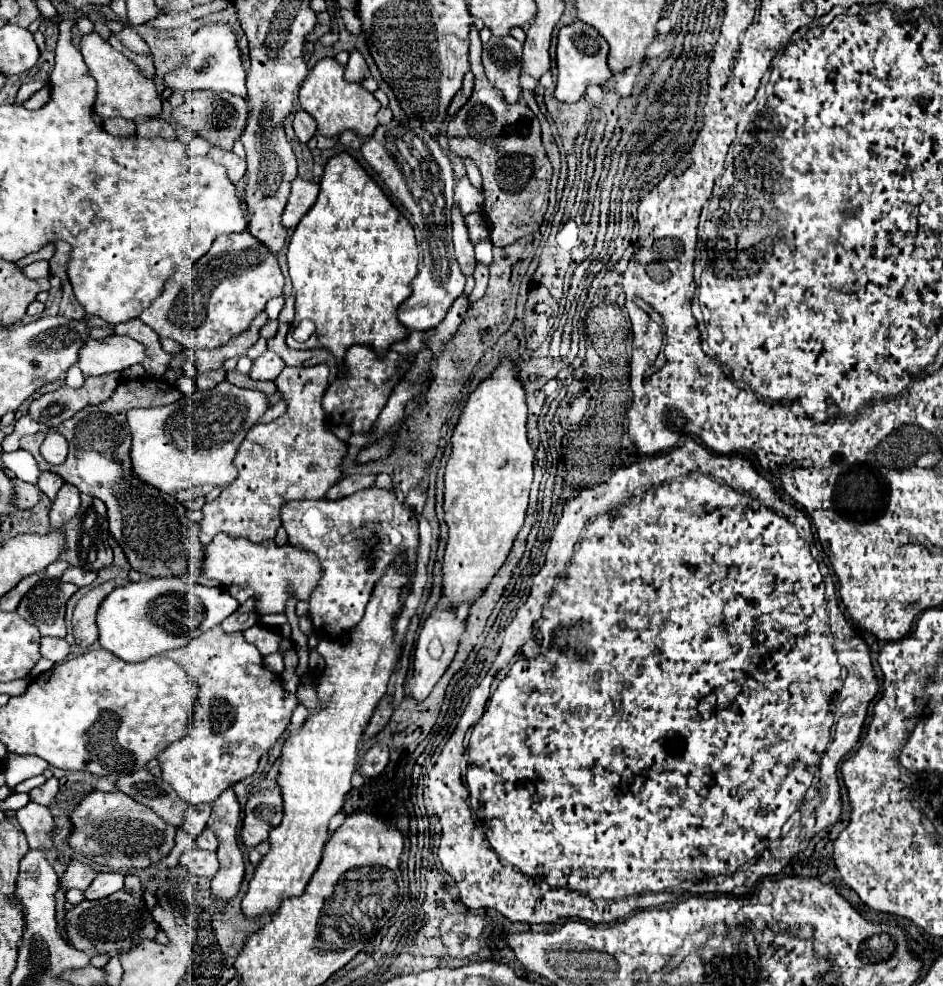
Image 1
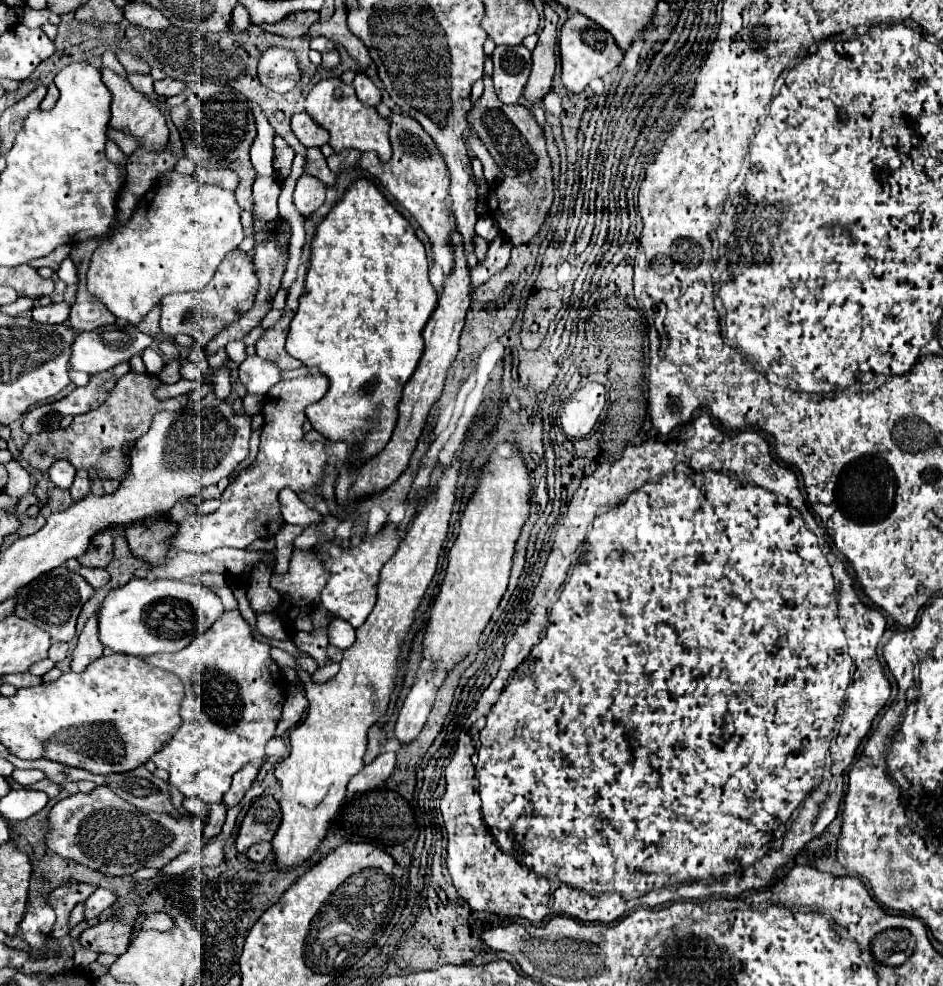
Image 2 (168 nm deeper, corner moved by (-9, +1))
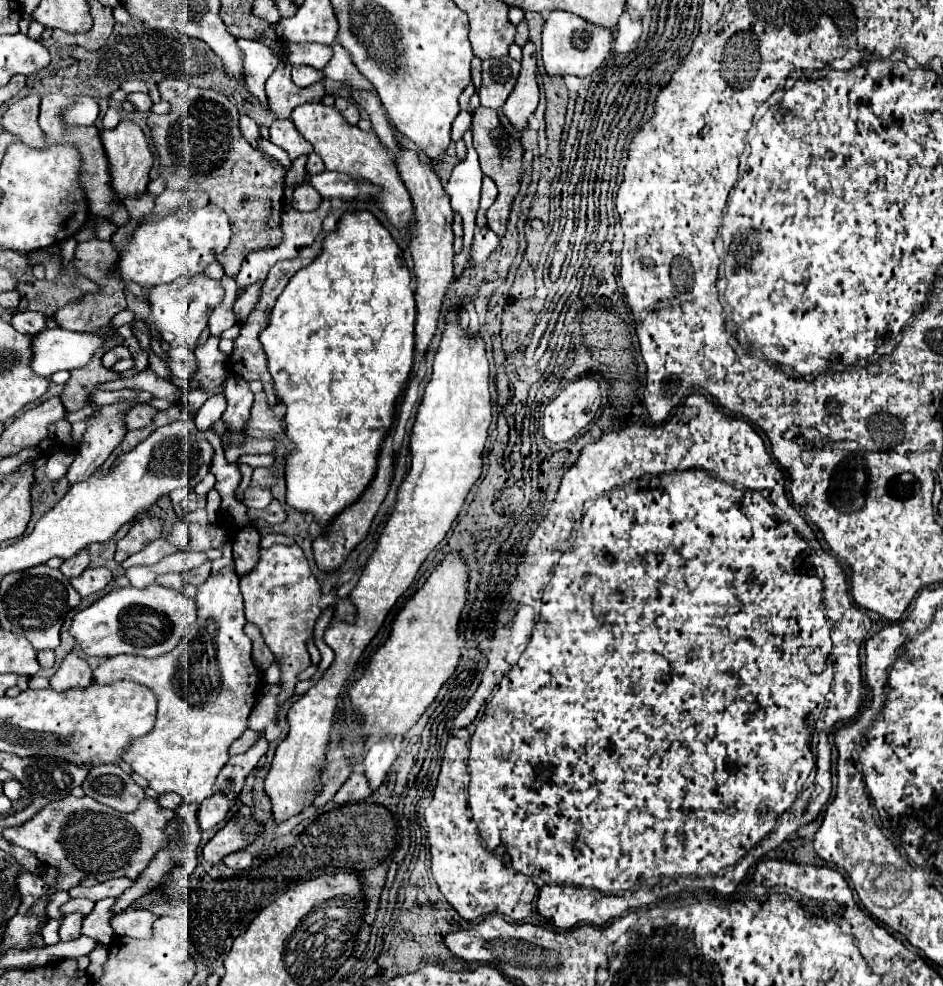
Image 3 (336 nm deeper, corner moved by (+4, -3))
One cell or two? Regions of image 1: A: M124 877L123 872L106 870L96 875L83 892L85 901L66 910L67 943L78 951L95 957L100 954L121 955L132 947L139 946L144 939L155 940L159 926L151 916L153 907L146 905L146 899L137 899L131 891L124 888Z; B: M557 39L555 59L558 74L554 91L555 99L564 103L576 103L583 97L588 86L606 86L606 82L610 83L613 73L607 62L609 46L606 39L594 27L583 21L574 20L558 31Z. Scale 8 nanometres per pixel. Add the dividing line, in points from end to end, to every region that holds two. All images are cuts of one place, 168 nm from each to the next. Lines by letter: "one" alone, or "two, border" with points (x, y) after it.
A: two, border (123, 888), (101, 898), (85, 900)
B: one

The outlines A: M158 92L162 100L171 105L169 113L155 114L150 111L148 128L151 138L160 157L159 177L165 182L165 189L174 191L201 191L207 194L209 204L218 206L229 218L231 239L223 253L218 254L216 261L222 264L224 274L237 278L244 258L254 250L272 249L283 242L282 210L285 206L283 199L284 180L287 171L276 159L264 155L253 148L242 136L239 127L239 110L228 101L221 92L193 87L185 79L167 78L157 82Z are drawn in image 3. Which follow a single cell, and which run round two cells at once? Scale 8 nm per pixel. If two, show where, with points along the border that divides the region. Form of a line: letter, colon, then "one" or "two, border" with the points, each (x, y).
A: one

